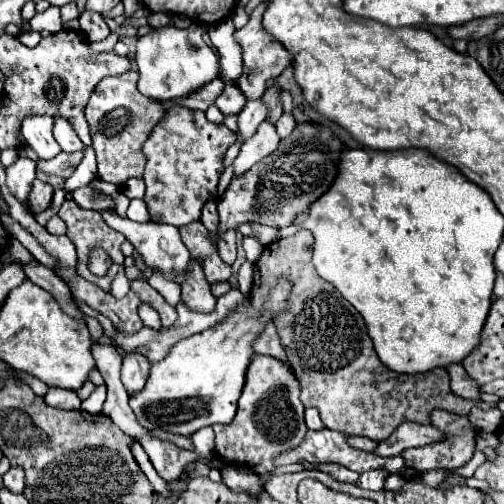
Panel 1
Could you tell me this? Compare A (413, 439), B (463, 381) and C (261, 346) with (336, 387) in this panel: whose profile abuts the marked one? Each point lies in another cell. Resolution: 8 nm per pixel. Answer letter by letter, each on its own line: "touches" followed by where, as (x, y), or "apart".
A: touches (400, 424)
B: touches (454, 391)
C: touches (280, 341)

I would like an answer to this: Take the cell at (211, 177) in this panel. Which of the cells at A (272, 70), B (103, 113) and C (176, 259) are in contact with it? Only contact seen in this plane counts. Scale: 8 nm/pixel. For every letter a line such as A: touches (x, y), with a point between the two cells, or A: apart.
A: apart
B: touches (147, 138)
C: touches (164, 223)

